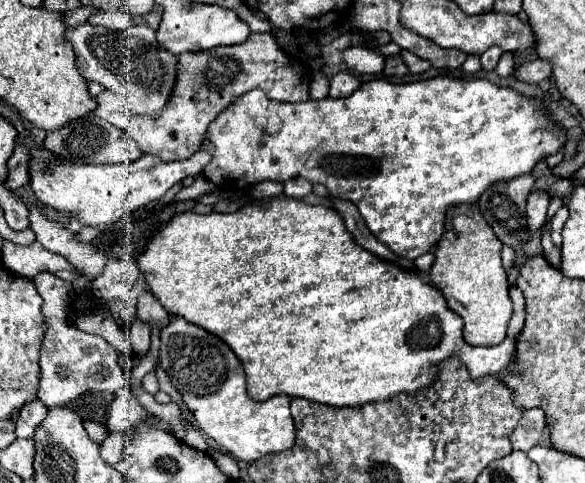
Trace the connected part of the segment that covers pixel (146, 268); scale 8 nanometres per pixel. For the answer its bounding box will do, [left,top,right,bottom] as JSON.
[137,198,515,406]

